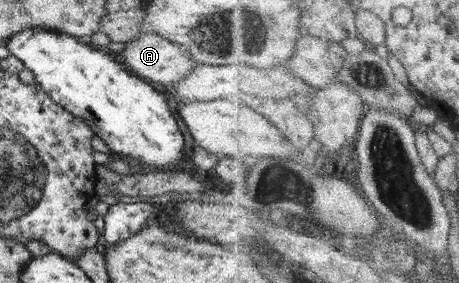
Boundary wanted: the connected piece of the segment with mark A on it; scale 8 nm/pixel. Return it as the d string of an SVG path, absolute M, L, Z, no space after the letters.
M141 33L135 39L125 43L125 50L120 52L121 61L124 67L136 77L165 86L172 85L187 75L194 66L200 65L193 63L193 59L188 56L185 48L172 41L167 41L164 37L157 34Z

